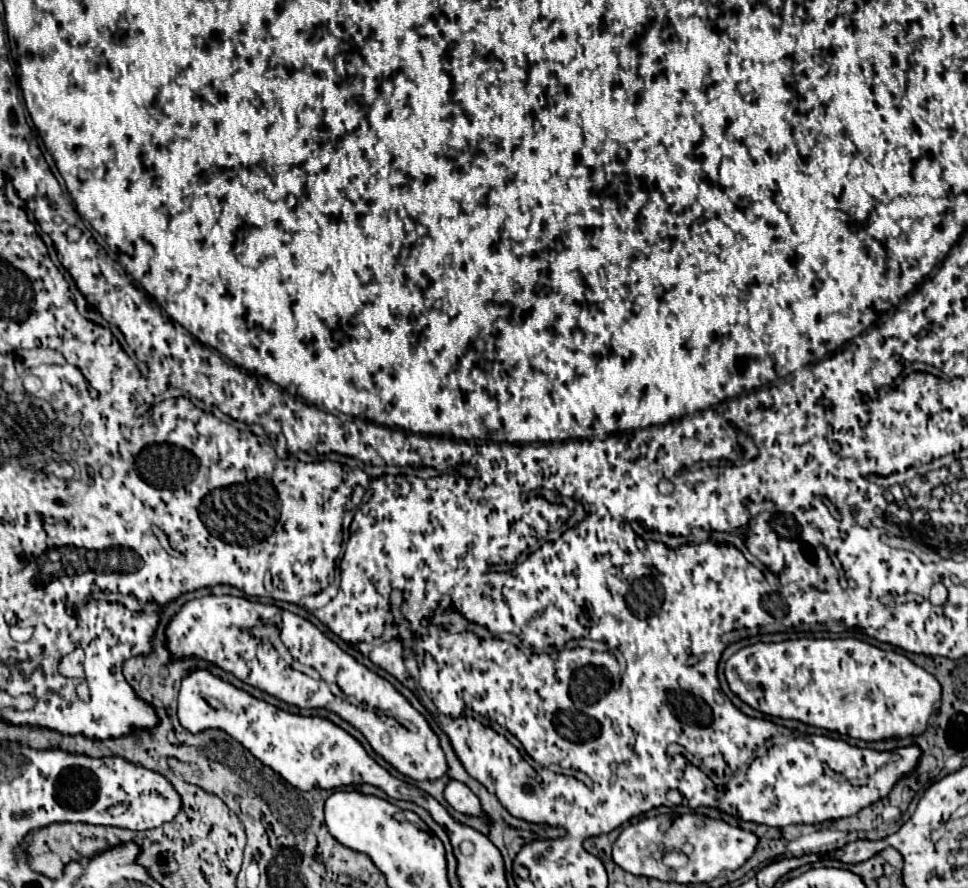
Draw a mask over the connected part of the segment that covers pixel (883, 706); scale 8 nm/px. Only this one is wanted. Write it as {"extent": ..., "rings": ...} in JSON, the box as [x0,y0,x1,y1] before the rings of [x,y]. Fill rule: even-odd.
{"extent":[725,639,941,741],"rings":[[[795,639],[781,643],[755,643],[729,657],[725,677],[731,691],[753,709],[781,719],[799,719],[813,727],[839,731],[863,741],[919,735],[927,729],[933,703],[941,699],[941,685],[923,667],[901,653],[883,651],[865,641],[847,639]]]}

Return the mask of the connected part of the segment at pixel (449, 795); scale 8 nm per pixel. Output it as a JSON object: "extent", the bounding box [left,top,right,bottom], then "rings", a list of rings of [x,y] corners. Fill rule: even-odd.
{"extent":[443,781,483,815],"rings":[[[449,781],[445,791],[443,791],[443,797],[459,813],[465,813],[465,815],[483,815],[477,795],[473,791],[469,791],[469,787],[465,787],[465,783]]]}

